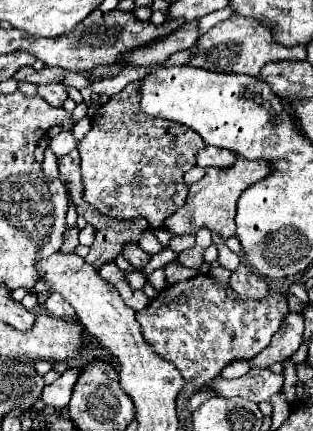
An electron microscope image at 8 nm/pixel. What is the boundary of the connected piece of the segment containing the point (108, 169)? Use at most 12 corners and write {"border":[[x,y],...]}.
{"border":[[140,82],[80,142],[84,200],[156,230],[204,148],[140,112]]}

